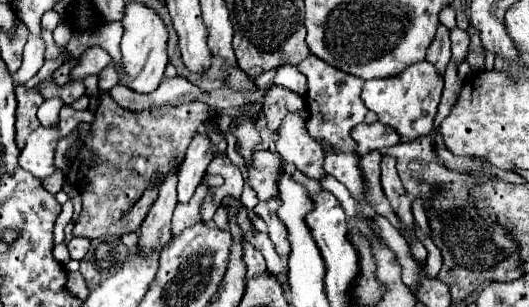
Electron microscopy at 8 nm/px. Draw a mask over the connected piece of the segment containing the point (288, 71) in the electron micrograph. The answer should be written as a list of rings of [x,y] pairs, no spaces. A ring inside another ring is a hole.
[[[284,64],[284,66],[278,68],[278,74],[276,74],[276,78],[274,78],[274,84],[286,86],[286,88],[298,92],[300,96],[304,96],[306,90],[308,90],[308,86],[306,86],[306,76],[300,74],[298,68],[292,66],[292,64]]]

